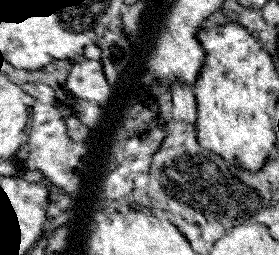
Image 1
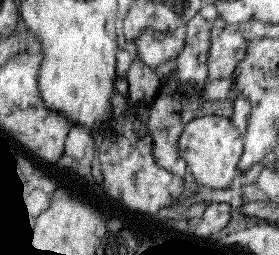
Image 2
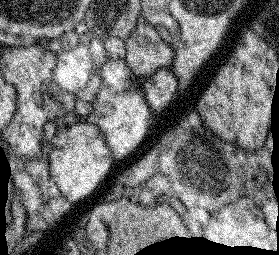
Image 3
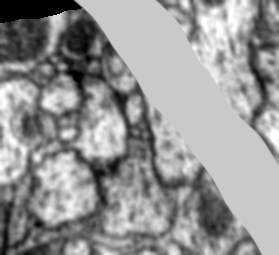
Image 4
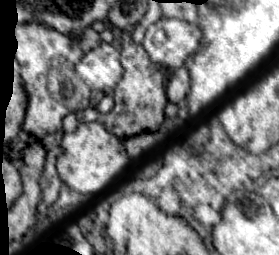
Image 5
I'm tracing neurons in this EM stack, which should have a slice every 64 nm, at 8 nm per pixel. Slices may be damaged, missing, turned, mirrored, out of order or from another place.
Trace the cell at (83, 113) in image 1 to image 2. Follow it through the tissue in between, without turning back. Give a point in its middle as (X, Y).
(218, 91)

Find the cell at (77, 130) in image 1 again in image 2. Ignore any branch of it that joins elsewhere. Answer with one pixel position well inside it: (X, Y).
(241, 114)

